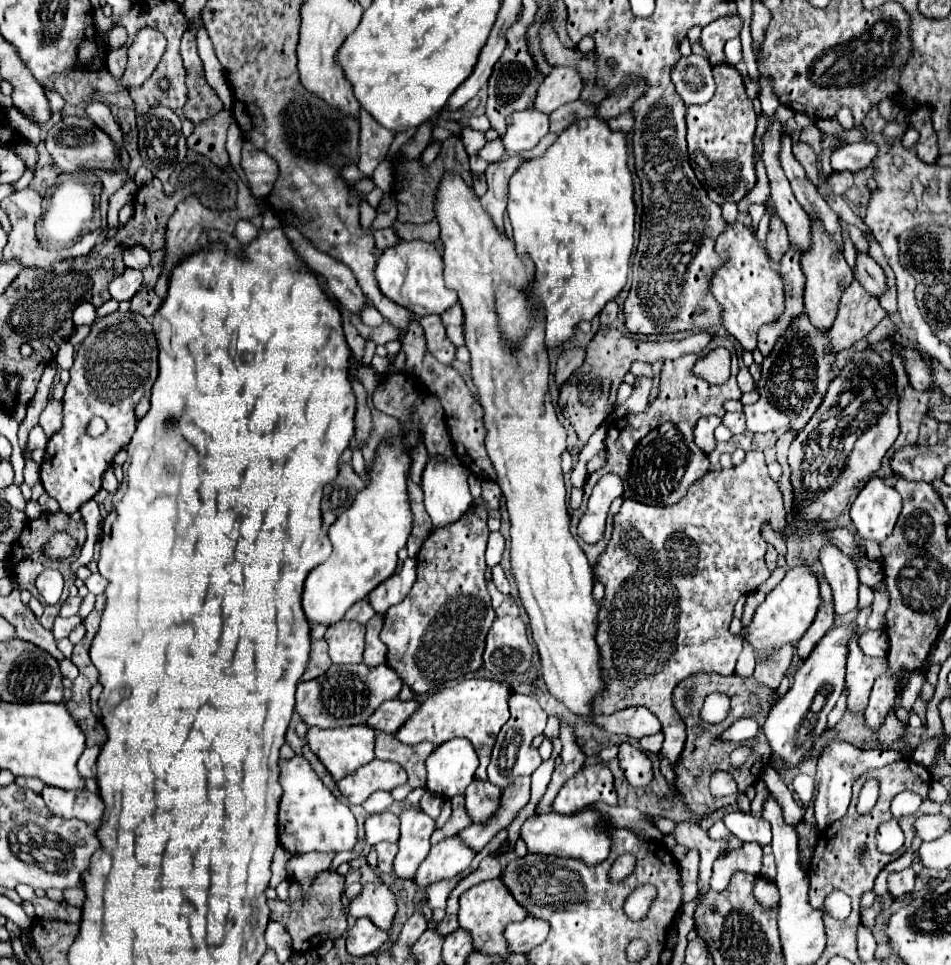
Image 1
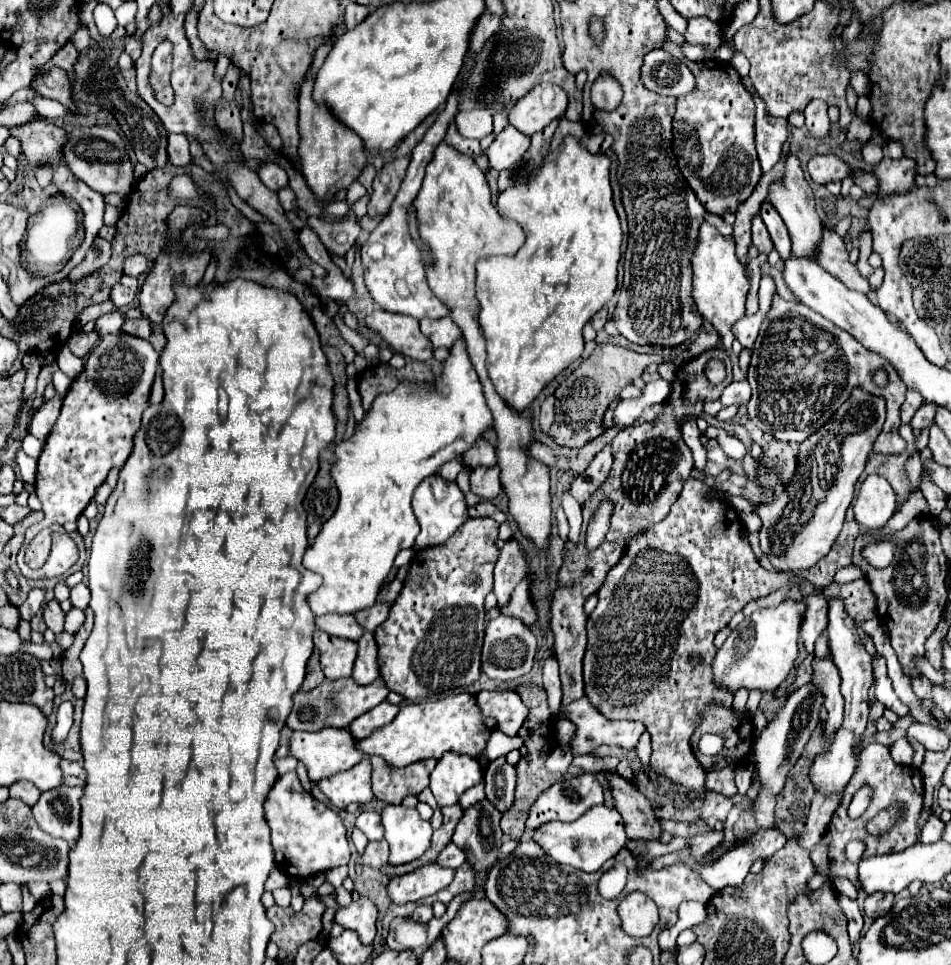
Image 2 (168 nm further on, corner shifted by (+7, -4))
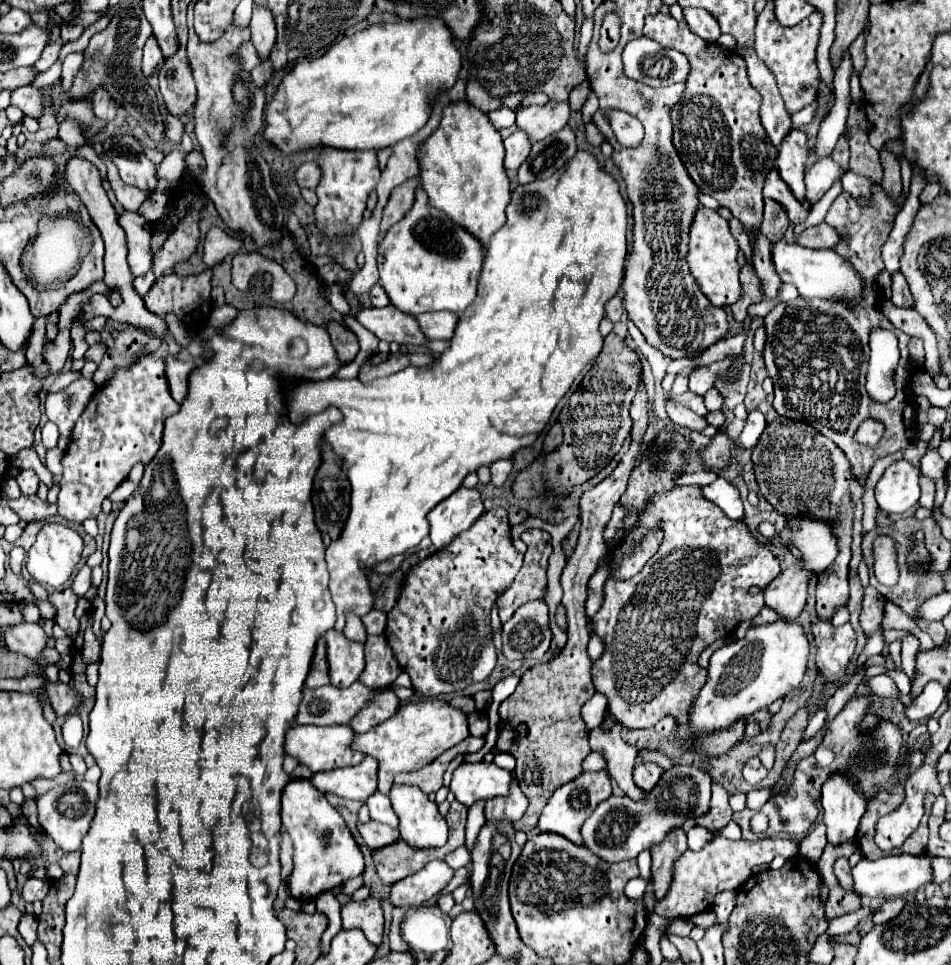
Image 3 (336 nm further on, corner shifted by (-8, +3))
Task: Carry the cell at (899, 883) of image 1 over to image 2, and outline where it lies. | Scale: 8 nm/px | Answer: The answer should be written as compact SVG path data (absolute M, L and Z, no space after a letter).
M872 893L872 897L864 899L864 913L868 917L882 917L886 915L894 905L894 895L892 893Z

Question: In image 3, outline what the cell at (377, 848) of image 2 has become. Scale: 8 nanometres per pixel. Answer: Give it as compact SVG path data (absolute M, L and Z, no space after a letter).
M367 822L367 824L359 824L357 826L361 838L365 840L365 844L371 848L371 850L377 850L377 848L383 848L387 844L393 844L397 838L399 838L399 830L397 828L389 828L385 824L379 824L379 822Z

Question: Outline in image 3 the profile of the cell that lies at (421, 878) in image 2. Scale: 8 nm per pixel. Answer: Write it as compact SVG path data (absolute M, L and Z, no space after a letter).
M443 860L429 862L417 874L395 882L391 886L389 902L393 906L403 906L403 908L421 906L425 900L439 894L449 884L451 878L453 878L453 870Z

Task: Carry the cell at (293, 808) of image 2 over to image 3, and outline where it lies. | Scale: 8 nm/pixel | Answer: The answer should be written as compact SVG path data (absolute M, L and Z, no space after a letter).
M291 780L283 790L281 804L281 818L295 850L293 872L287 880L289 894L295 900L315 900L319 894L343 886L347 880L363 872L363 854L357 848L345 820L309 780Z

